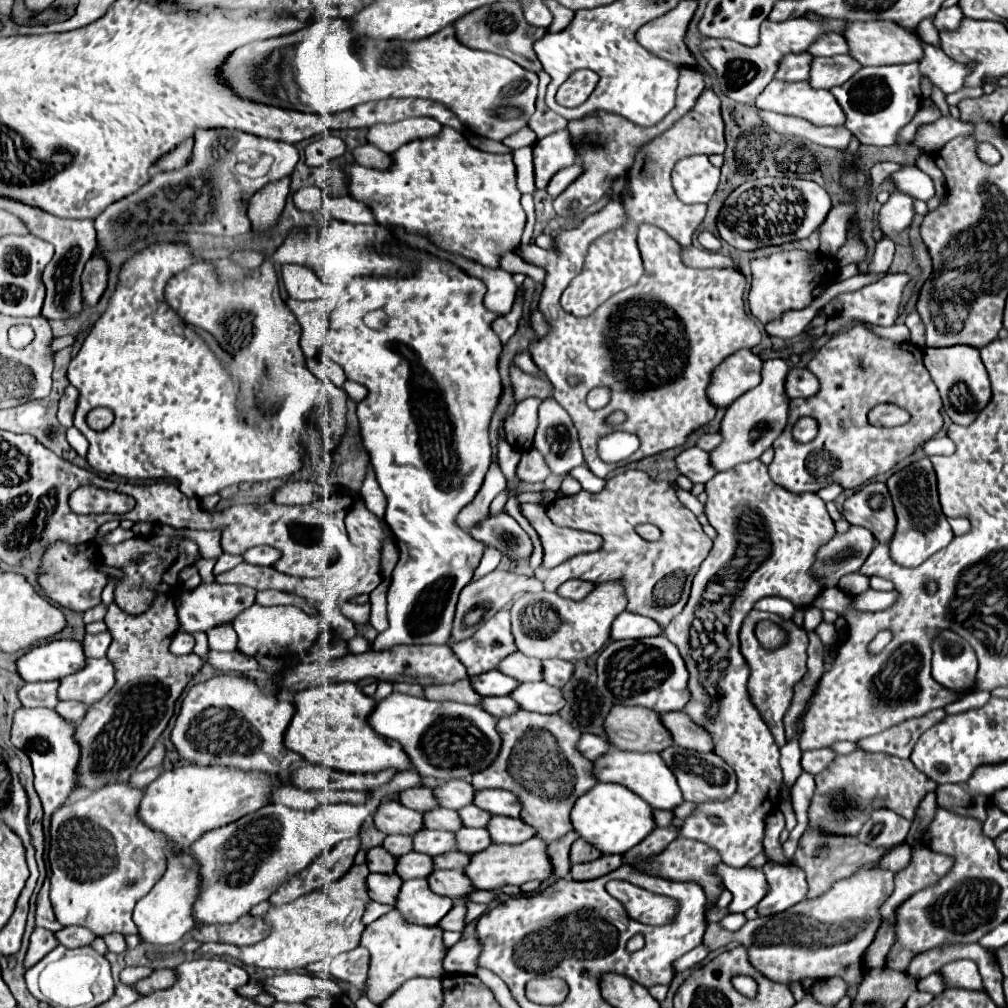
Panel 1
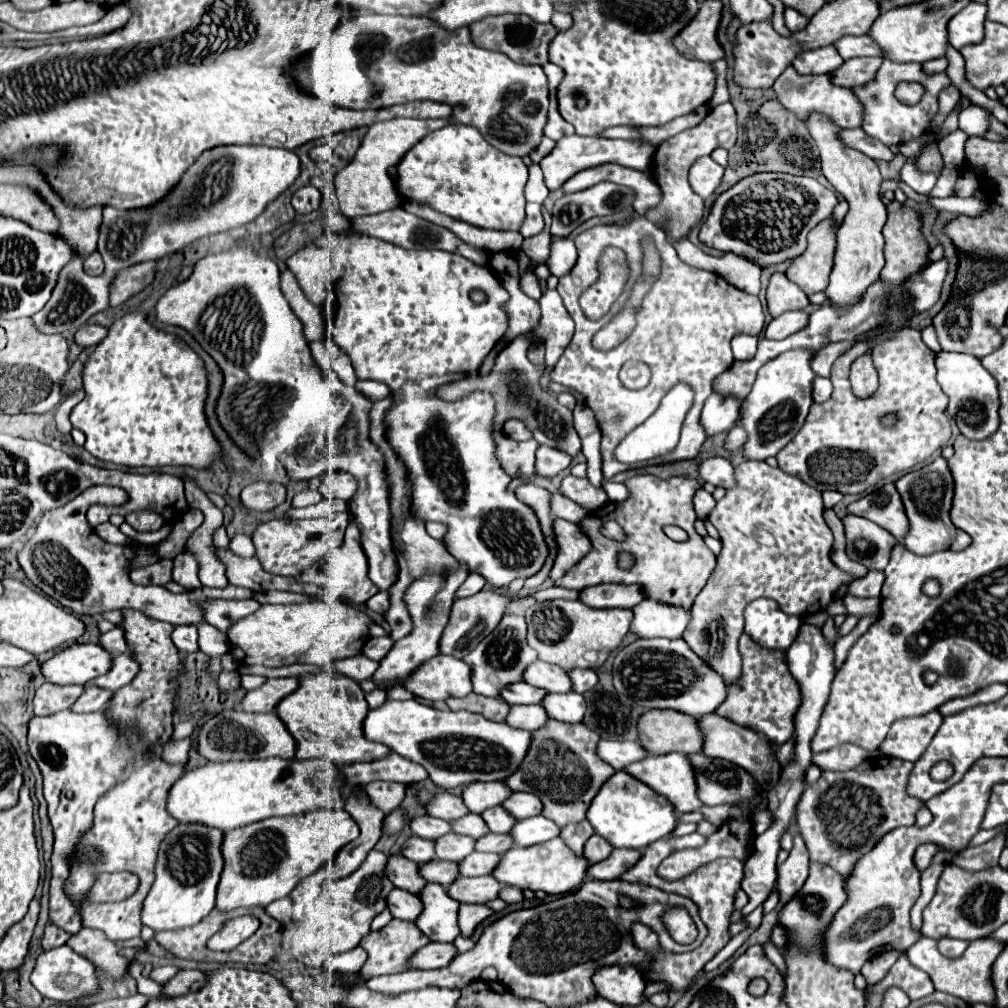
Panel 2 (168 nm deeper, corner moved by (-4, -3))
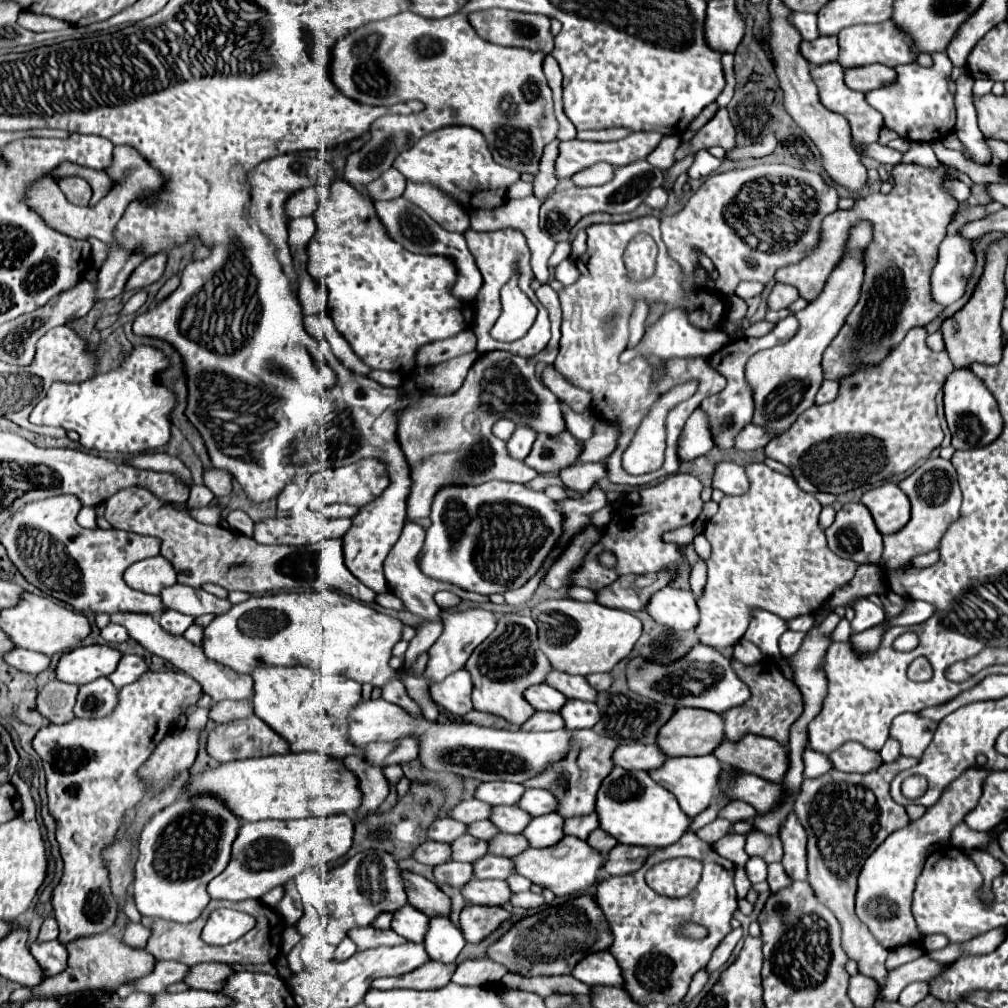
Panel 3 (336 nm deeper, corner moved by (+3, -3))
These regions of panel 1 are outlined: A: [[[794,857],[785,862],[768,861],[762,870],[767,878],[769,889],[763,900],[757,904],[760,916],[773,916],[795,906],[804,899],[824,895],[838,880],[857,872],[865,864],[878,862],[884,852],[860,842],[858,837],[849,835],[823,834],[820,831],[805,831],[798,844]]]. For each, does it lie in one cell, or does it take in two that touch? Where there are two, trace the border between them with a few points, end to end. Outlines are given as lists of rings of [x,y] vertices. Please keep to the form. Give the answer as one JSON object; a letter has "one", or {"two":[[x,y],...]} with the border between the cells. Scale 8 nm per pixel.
{"A":{"two":[[790,859],[805,875],[807,883],[806,898]]}}

